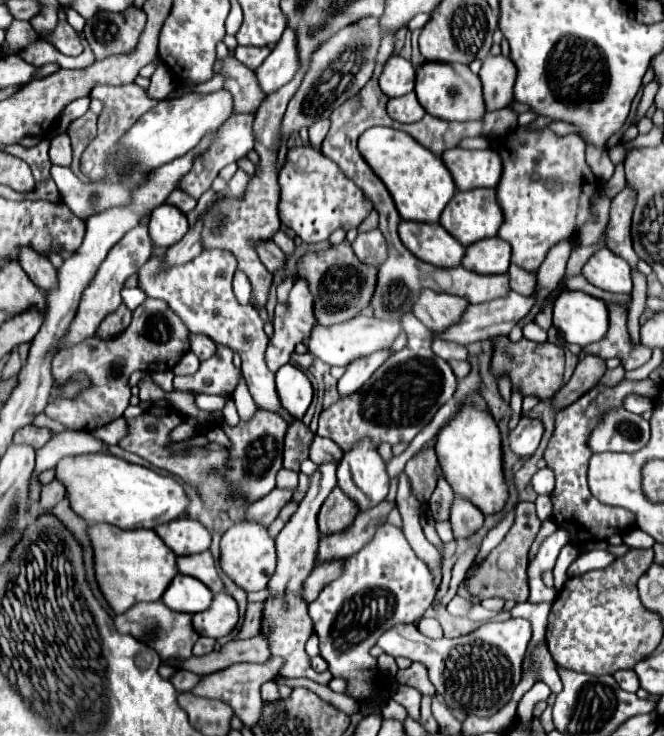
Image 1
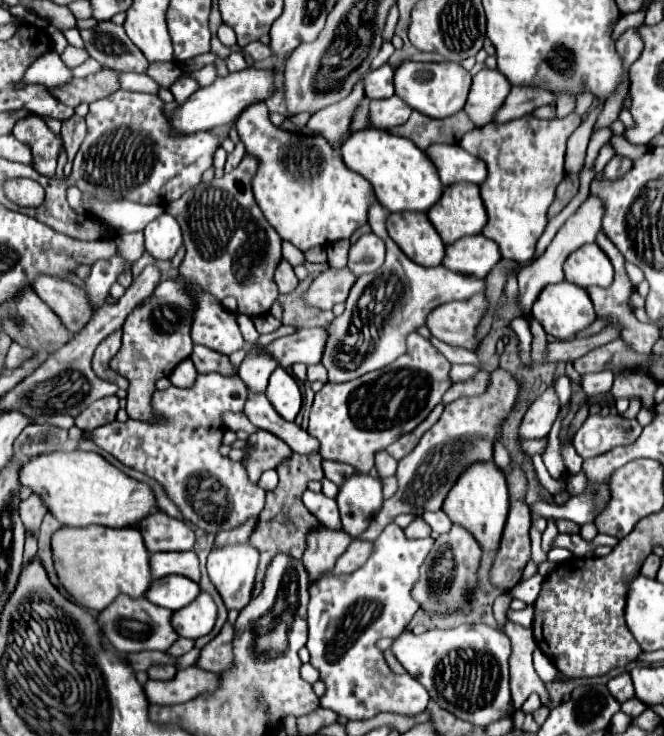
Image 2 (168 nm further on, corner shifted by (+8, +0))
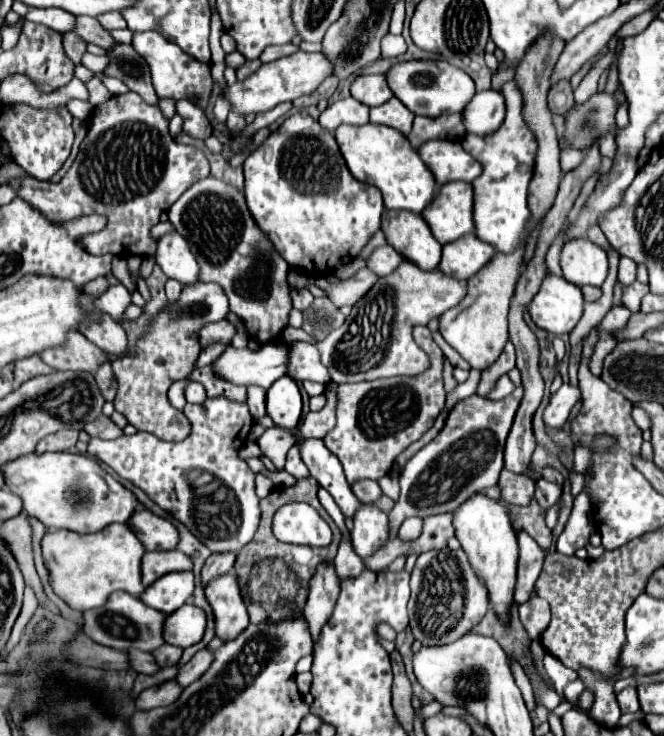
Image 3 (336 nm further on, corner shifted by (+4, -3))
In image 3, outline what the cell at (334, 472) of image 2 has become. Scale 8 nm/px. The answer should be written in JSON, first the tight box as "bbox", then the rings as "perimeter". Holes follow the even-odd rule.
{"bbox":[352,478,382,502],"perimeter":[[[366,478],[362,482],[354,482],[352,492],[360,502],[376,502],[382,494],[378,482],[376,480],[366,480]]]}

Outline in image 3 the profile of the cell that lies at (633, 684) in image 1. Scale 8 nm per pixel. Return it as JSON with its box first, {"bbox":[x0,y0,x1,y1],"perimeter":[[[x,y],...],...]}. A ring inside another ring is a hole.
{"bbox":[616,686,640,712],"perimeter":[[[632,686],[624,688],[616,698],[618,698],[618,704],[620,704],[622,712],[636,712],[636,710],[640,710],[636,688],[632,688]]]}

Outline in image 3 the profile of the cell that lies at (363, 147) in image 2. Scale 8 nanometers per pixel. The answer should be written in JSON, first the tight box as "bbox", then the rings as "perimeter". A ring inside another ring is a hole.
{"bbox":[336,124,436,214],"perimeter":[[[364,124],[364,126],[340,126],[336,130],[336,142],[348,164],[352,176],[360,182],[372,184],[382,192],[384,206],[388,210],[410,210],[420,214],[436,196],[436,178],[422,162],[412,144],[394,128]]]}

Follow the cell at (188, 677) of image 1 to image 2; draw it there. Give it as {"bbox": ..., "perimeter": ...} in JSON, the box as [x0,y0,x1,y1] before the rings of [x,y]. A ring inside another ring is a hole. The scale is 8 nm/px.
{"bbox":[148,665,176,681],"perimeter":[[[152,665],[148,669],[148,677],[150,679],[158,679],[158,681],[168,681],[176,675],[176,667],[174,665]]]}

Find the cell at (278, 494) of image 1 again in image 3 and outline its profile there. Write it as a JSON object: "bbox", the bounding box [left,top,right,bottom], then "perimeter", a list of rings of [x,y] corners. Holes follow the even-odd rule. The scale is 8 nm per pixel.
{"bbox":[202,552,236,584],"perimeter":[[[226,552],[226,554],[210,554],[210,558],[206,560],[204,568],[202,568],[202,584],[206,584],[208,580],[226,574],[234,568],[236,562],[236,552]]]}

